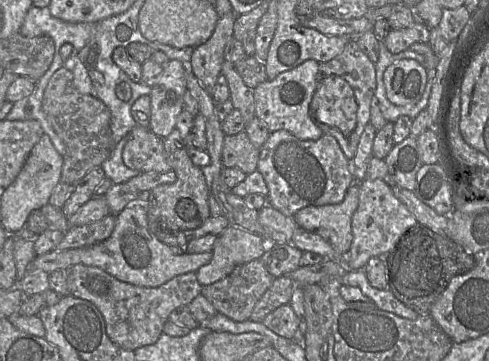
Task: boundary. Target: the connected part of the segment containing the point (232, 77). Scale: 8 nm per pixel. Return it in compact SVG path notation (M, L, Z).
M224 61L221 72L228 82L233 107L240 111L244 121L248 124L256 117L253 90L244 83L232 63Z

